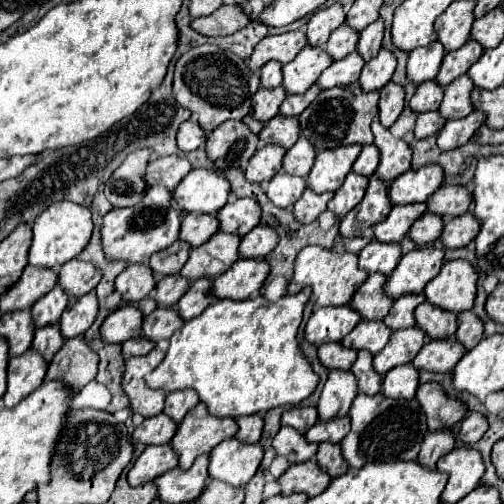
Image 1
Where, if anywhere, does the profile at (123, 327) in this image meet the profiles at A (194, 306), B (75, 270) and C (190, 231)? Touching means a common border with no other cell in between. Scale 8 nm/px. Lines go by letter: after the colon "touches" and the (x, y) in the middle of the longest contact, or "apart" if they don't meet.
A: apart
B: apart
C: apart

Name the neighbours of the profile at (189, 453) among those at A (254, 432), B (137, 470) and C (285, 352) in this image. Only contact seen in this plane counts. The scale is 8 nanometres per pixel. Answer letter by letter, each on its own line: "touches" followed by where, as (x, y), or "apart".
A: touches (237, 427)
B: touches (174, 454)
C: touches (213, 414)

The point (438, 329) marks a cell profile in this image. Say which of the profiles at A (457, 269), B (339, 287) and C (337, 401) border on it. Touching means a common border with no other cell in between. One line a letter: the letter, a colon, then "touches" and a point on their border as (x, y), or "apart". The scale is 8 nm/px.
A: touches (440, 308)
B: apart
C: apart

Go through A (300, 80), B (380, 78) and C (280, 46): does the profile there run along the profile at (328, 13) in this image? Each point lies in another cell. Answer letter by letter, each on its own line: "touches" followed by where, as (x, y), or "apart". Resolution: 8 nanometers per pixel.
A: touches (314, 45)
B: apart
C: touches (306, 36)

